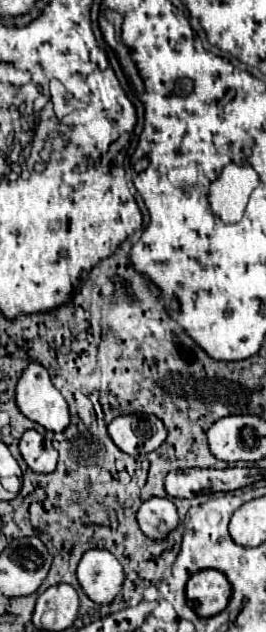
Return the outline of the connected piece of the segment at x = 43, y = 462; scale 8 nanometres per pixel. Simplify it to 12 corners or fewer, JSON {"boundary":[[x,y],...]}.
{"boundary":[[38,431],[22,435],[20,453],[36,473],[56,469],[58,451]]}

